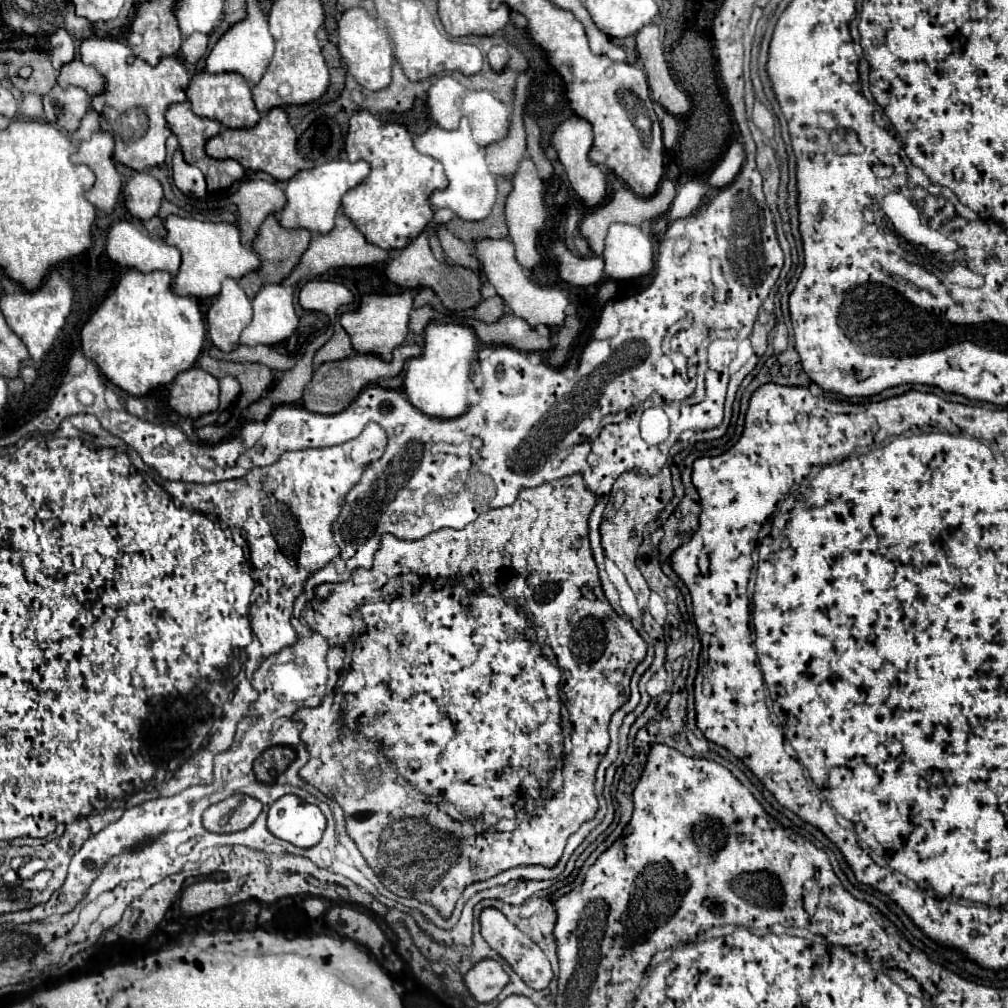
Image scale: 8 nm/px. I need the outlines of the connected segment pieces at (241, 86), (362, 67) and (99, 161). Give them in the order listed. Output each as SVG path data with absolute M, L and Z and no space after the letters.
M200 71L192 77L188 89L186 89L186 97L190 99L192 111L200 117L208 117L214 119L226 127L254 127L260 121L260 113L256 111L254 99L252 99L252 91L246 83L246 79L238 73L208 73L208 71Z
M362 7L346 9L338 21L338 51L348 67L348 73L366 89L380 91L390 85L392 45L388 33Z
M96 131L88 141L82 141L78 151L74 153L74 163L88 165L94 175L96 183L84 195L86 199L100 211L110 213L118 203L118 195L122 189L122 177L114 167L114 137L106 131Z

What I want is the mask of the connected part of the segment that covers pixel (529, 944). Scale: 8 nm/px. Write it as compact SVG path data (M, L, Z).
M494 907L482 909L482 913L480 913L480 933L482 933L484 941L492 949L496 949L512 965L512 969L526 981L526 985L530 985L532 989L546 989L550 985L550 981L554 977L550 961L546 959L542 949L526 933L522 933L516 925L512 925L506 919L506 915L502 911L498 911Z

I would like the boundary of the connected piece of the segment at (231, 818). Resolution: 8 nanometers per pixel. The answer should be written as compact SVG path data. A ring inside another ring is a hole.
M232 795L204 811L204 825L214 833L230 833L252 825L262 811L262 803L250 795Z

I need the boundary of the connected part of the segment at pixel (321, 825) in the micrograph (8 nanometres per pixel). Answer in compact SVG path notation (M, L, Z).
M284 795L268 811L268 829L298 847L314 847L326 829L324 813L296 795Z

